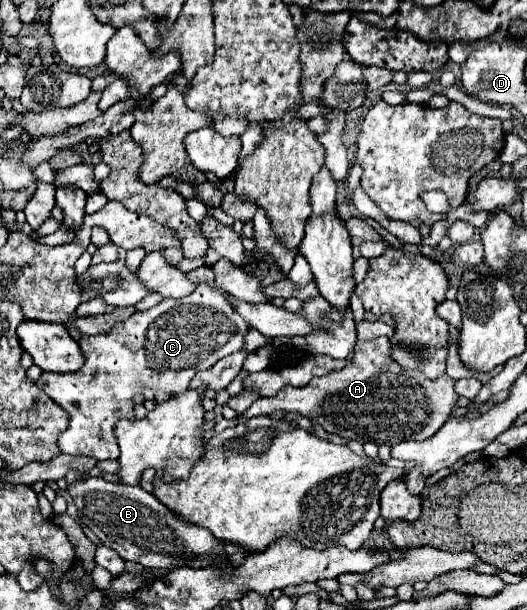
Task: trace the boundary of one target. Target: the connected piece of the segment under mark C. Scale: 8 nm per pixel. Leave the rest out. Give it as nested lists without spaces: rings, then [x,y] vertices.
[[[198,284],[192,294],[180,300],[162,300],[146,312],[134,312],[128,320],[118,322],[110,334],[82,334],[78,344],[86,358],[84,366],[72,373],[42,372],[36,380],[38,388],[70,416],[66,432],[58,438],[60,450],[94,460],[118,459],[115,424],[122,418],[134,418],[134,396],[142,388],[162,390],[168,396],[184,392],[196,372],[242,350],[248,330],[250,326],[238,316],[216,284]]]

